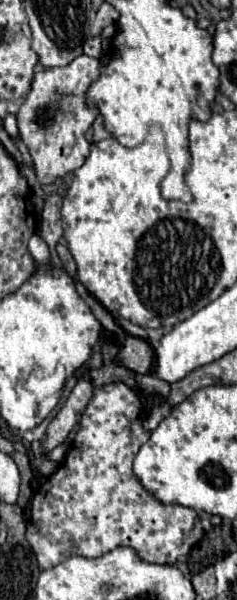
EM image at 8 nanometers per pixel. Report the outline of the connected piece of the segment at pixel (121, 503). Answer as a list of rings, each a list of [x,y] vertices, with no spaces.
[[[122,380],[100,386],[94,392],[80,418],[78,436],[74,438],[64,462],[60,464],[58,472],[48,476],[48,480],[36,488],[30,502],[26,540],[32,546],[42,572],[62,564],[74,554],[84,558],[98,558],[120,546],[132,548],[142,562],[174,564],[180,556],[186,556],[196,542],[200,542],[204,530],[200,526],[198,512],[180,504],[160,502],[140,484],[138,476],[132,470],[134,456],[138,454],[142,442],[150,438],[150,432],[144,428],[146,416],[148,410],[144,408],[140,394]]]

